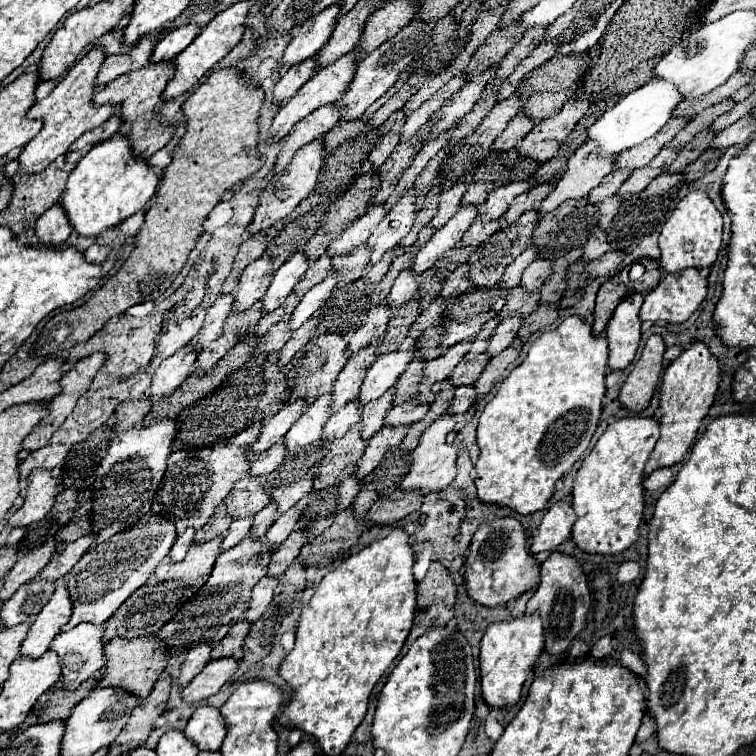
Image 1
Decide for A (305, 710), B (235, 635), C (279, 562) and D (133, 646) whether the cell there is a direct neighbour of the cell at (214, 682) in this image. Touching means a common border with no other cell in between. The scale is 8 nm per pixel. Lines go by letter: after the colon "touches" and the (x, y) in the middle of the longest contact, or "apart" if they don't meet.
A: apart
B: touches (221, 658)
C: apart
D: apart

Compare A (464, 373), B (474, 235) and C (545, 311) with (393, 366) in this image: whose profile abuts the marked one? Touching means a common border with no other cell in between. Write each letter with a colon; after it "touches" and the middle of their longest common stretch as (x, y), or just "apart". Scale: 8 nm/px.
A: apart
B: apart
C: apart

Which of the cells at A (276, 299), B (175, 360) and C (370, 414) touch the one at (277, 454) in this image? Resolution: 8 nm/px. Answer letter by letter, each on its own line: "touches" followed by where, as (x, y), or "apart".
A: apart
B: apart
C: apart

